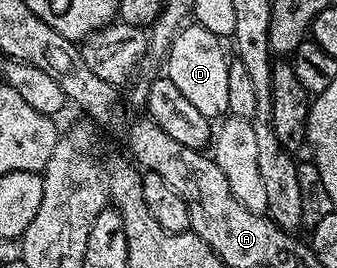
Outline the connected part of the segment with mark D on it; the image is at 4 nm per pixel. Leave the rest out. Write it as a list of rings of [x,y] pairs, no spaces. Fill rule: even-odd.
[[[190,23],[179,30],[166,56],[166,75],[172,79],[184,99],[196,107],[205,117],[218,119],[228,110],[228,67],[230,61],[222,50],[223,38],[212,35],[212,31]]]

